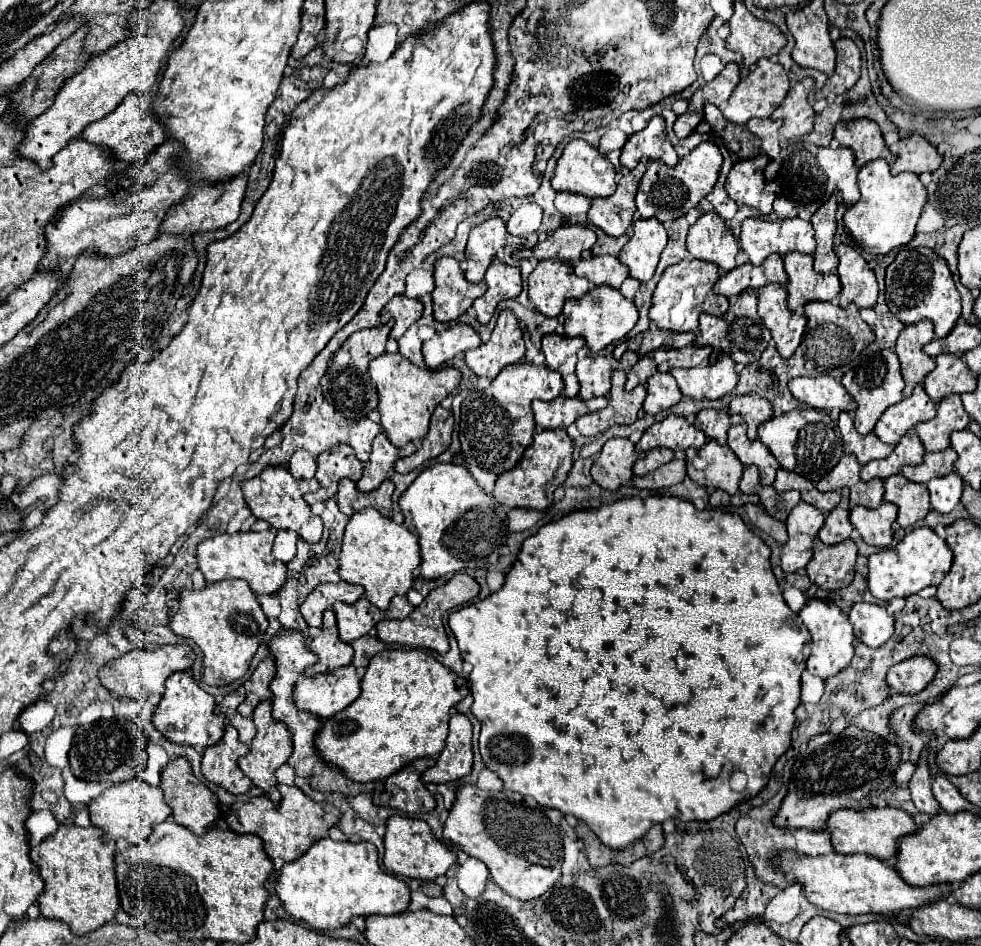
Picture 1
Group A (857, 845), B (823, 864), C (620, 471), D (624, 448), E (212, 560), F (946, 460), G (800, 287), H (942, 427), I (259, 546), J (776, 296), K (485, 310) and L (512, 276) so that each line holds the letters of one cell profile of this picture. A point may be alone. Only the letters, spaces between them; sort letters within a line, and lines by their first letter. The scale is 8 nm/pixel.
A
B
C D
E I
F
G
H
J
K L

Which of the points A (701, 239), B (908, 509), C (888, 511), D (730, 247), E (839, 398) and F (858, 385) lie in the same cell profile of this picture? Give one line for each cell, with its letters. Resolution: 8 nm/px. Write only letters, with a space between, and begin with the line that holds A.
A D
B
C
E
F

